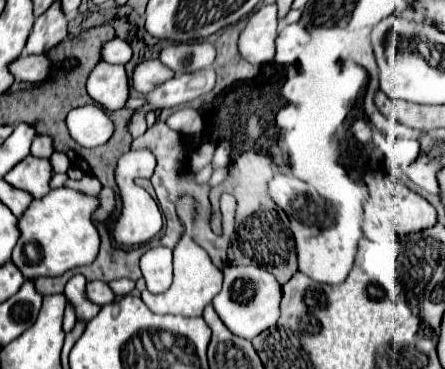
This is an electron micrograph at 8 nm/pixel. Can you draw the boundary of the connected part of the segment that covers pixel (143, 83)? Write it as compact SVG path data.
M145 60L135 68L135 74L131 78L131 86L141 94L149 94L159 84L171 80L173 76L175 76L175 72L169 70L161 60Z

